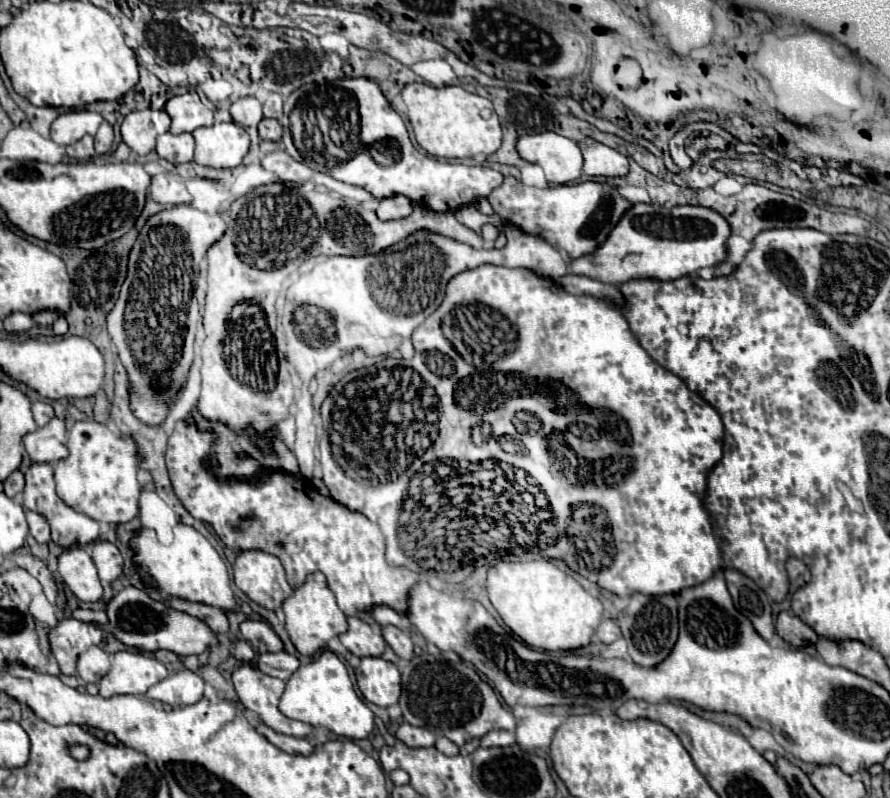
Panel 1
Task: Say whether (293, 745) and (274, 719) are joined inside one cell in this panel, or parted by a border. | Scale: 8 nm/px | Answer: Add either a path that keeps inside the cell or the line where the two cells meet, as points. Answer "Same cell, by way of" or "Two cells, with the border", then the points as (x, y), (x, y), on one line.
Two cells, with the border (261, 723), (264, 723), (268, 728), (272, 728), (274, 732), (279, 732), (280, 734), (313, 740)

